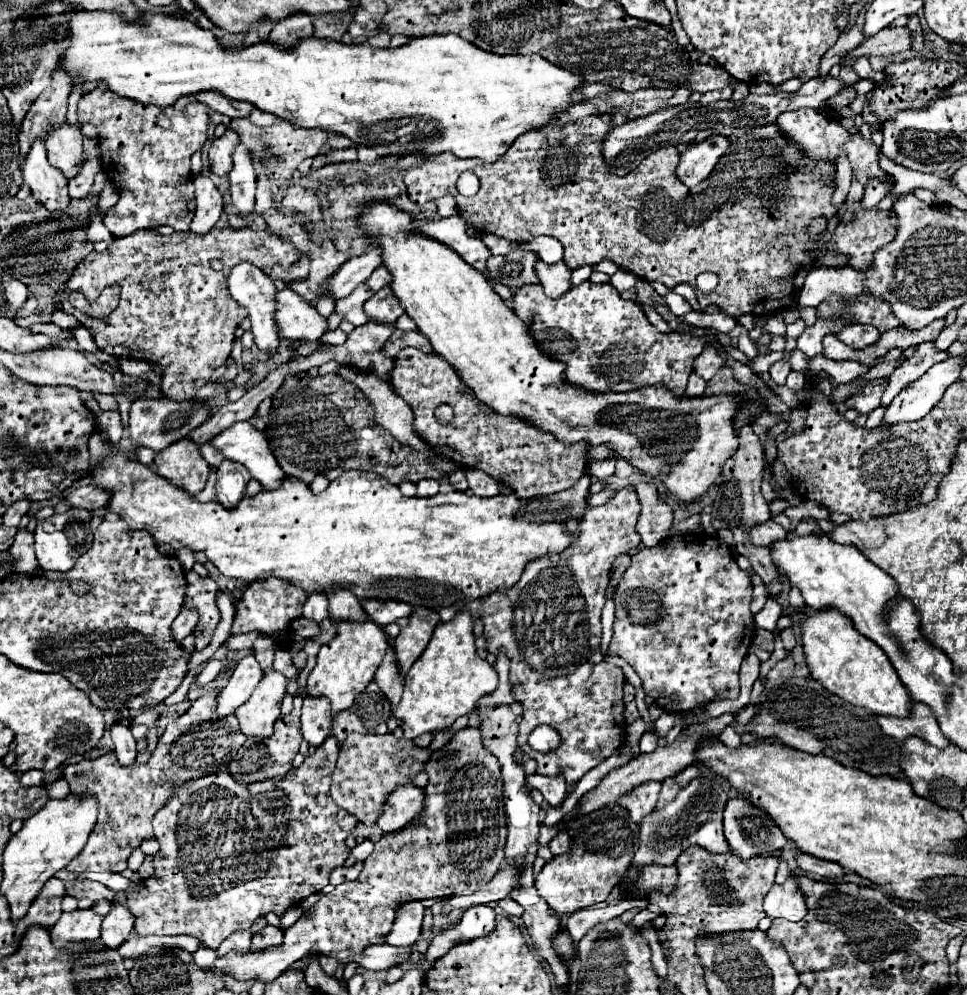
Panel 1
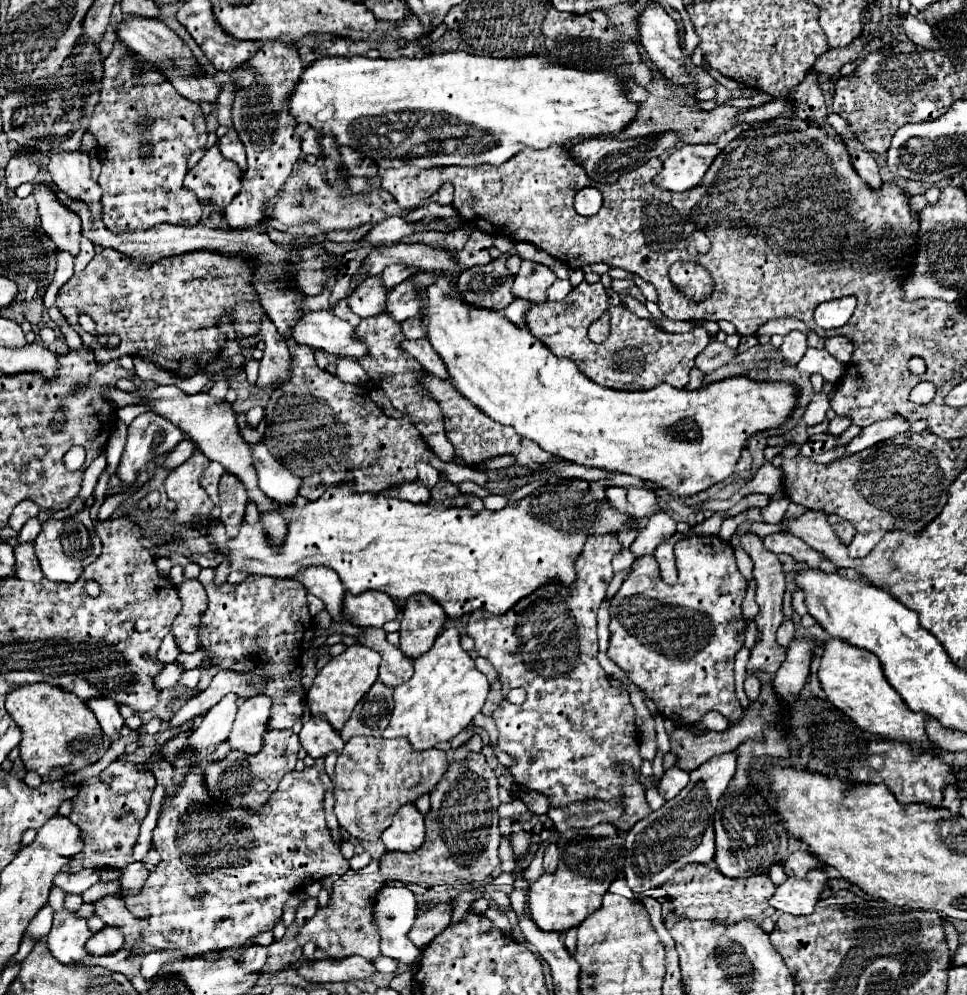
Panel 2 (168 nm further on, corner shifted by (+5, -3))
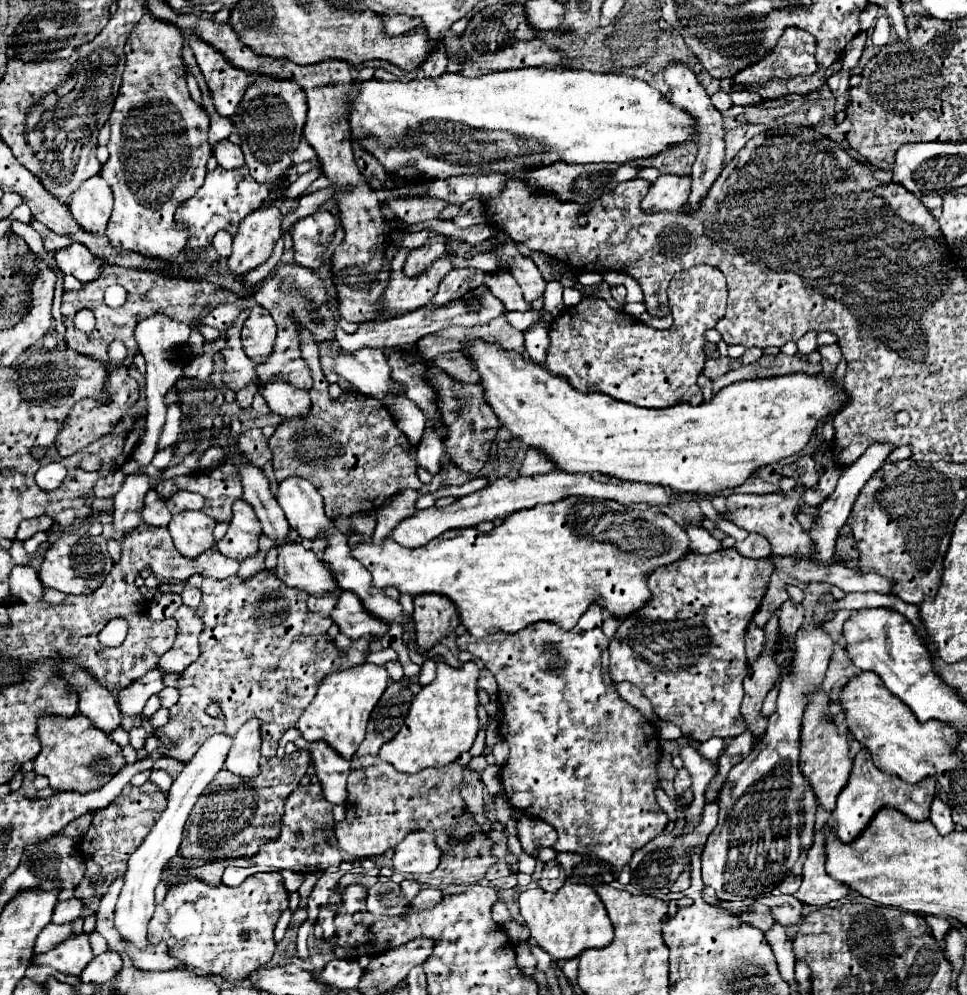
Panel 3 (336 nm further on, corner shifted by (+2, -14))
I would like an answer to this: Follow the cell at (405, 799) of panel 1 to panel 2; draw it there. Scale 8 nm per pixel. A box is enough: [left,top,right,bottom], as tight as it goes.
[381,804,425,852]

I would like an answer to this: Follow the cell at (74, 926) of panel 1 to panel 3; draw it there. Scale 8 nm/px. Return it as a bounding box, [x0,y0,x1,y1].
[34,933,92,975]

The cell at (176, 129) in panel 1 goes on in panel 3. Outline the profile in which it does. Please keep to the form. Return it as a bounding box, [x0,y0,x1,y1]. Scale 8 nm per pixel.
[100,13,212,261]

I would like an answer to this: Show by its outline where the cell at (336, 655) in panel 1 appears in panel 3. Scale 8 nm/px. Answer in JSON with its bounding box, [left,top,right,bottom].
[296,663,388,759]

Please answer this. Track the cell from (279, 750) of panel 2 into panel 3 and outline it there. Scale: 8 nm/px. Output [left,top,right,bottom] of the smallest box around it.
[162,749,310,885]

